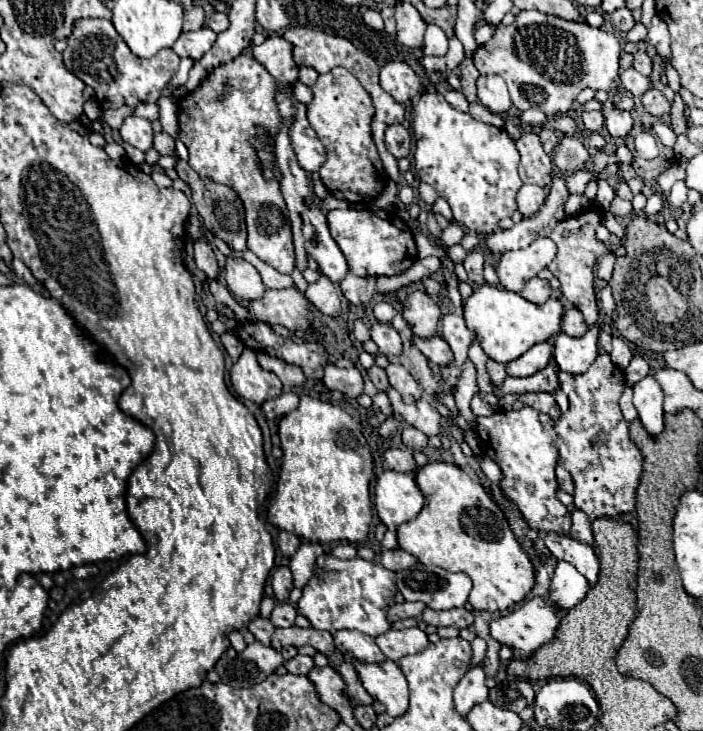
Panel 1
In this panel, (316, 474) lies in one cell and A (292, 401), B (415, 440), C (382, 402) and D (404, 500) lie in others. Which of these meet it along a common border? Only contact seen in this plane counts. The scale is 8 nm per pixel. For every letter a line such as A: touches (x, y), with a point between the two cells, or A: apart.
A: touches (291, 411)
B: apart
C: apart
D: touches (372, 507)

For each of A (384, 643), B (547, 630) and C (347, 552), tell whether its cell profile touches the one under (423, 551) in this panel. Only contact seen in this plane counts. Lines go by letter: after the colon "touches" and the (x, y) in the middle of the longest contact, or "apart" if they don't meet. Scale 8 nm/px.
A: apart
B: touches (514, 606)
C: apart

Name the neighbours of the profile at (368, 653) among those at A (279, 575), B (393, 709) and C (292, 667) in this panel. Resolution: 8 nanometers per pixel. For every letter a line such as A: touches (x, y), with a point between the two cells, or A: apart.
A: apart
B: touches (361, 659)
C: apart

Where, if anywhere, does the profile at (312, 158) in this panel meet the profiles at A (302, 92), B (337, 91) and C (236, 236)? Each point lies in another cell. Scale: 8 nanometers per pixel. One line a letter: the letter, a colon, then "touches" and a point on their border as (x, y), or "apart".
A: touches (299, 100)
B: touches (317, 136)
C: apart

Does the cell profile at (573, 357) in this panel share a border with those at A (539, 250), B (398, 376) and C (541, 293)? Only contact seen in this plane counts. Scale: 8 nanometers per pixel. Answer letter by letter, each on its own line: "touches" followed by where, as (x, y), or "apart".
A: apart
B: apart
C: apart

